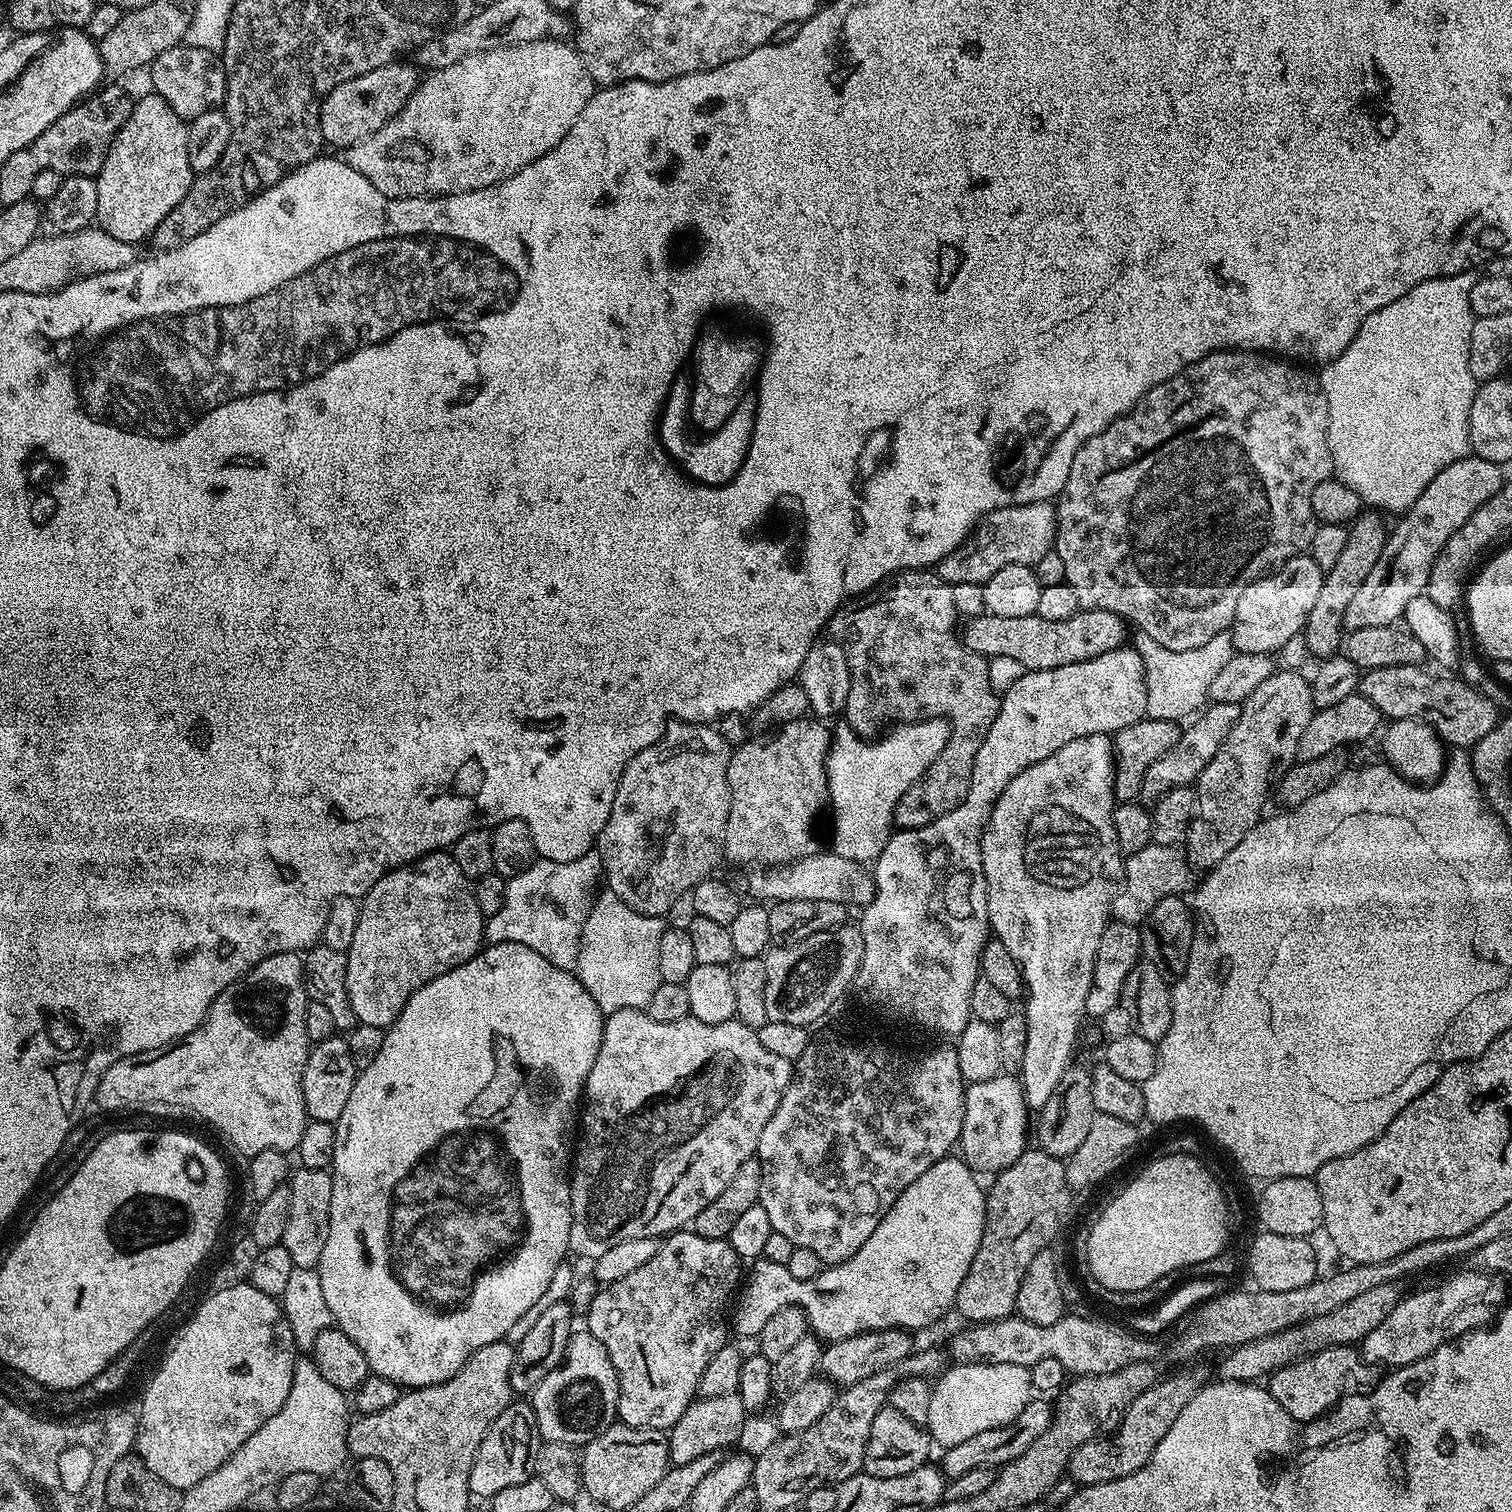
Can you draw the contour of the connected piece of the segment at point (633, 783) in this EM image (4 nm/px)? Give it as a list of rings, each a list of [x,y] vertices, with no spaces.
[[[672,722],[646,750],[624,767],[610,818],[598,837],[602,876],[607,887],[626,906],[647,916],[663,917],[698,882],[709,879],[725,859],[726,822],[730,818],[732,791],[728,785],[730,745],[708,724]]]

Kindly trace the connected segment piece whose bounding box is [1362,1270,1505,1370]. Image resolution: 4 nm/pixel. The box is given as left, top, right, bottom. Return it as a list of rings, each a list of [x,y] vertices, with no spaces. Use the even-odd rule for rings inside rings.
[[[1483,1270],[1472,1271],[1476,1272],[1460,1272],[1450,1277],[1445,1284],[1436,1284],[1433,1288],[1424,1288],[1413,1296],[1405,1295],[1401,1298],[1394,1310],[1390,1310],[1390,1314],[1386,1314],[1386,1318],[1382,1318],[1382,1322],[1378,1322],[1378,1326],[1374,1326],[1374,1330],[1364,1336],[1364,1359],[1369,1364],[1383,1366],[1388,1370],[1403,1368],[1406,1364],[1426,1358],[1426,1354],[1447,1340],[1455,1340],[1458,1330],[1475,1330],[1487,1325],[1505,1303],[1505,1281]]]

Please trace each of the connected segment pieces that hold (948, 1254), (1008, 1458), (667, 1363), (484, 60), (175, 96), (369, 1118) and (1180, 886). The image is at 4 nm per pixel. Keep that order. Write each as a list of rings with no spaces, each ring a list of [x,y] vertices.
[[[949,1154],[934,1162],[926,1174],[914,1178],[914,1182],[910,1182],[910,1186],[898,1194],[894,1206],[890,1206],[882,1222],[878,1222],[874,1234],[862,1242],[862,1250],[858,1250],[858,1254],[841,1264],[825,1267],[812,1280],[792,1277],[786,1264],[763,1258],[755,1261],[751,1265],[752,1273],[749,1276],[747,1273],[744,1293],[742,1288],[740,1301],[738,1296],[734,1304],[736,1317],[731,1317],[730,1324],[735,1335],[759,1337],[770,1314],[782,1310],[782,1306],[787,1304],[799,1304],[806,1314],[809,1329],[824,1342],[887,1328],[917,1330],[930,1327],[935,1320],[943,1318],[947,1308],[955,1305],[958,1286],[962,1286],[962,1278],[966,1278],[970,1262],[974,1262],[974,1254],[978,1254],[978,1246],[982,1242],[986,1192],[983,1187],[980,1189],[976,1180],[979,1180],[977,1173],[955,1155]]]
[[[1033,1398],[1028,1401],[1027,1406],[1009,1424],[994,1426],[994,1430],[981,1430],[978,1434],[970,1434],[966,1442],[958,1442],[958,1446],[950,1446],[943,1449],[944,1464],[942,1471],[948,1480],[958,1478],[958,1474],[966,1474],[970,1470],[978,1470],[978,1466],[999,1469],[1005,1464],[1014,1462],[1026,1450],[1030,1448],[1042,1436],[1050,1426],[1054,1408],[1047,1399]]]
[[[681,1230],[663,1237],[658,1254],[654,1254],[650,1262],[626,1274],[626,1278],[618,1278],[618,1282],[599,1289],[600,1293],[588,1304],[586,1328],[602,1342],[602,1346],[606,1346],[606,1354],[610,1354],[610,1362],[614,1362],[618,1378],[616,1414],[619,1423],[631,1428],[667,1430],[686,1414],[697,1397],[696,1387],[702,1378],[702,1370],[706,1370],[710,1358],[729,1343],[730,1324],[726,1316],[724,1320],[724,1311],[727,1308],[729,1311],[730,1301],[741,1283],[740,1267],[740,1255],[727,1240],[702,1238],[702,1234]]]
[[[560,38],[535,40],[534,42],[522,42],[518,46],[502,46],[494,50],[482,50],[478,54],[470,54],[470,58],[462,58],[462,62],[454,62],[454,66],[446,66],[442,70],[425,75],[420,84],[414,90],[414,94],[406,102],[406,106],[382,130],[370,134],[362,142],[353,144],[346,152],[346,163],[358,174],[365,176],[367,180],[379,192],[387,196],[446,196],[454,192],[473,192],[486,186],[494,186],[522,170],[522,166],[530,166],[542,154],[554,150],[562,138],[578,122],[578,114],[586,110],[594,91],[594,77],[584,65],[584,58],[571,43]]]
[[[181,42],[158,54],[150,65],[152,72],[151,91],[160,96],[178,114],[180,119],[191,122],[198,114],[206,114],[219,109],[224,103],[224,95],[228,93],[228,79],[224,73],[223,59],[210,50],[202,50],[198,46],[190,46]]]
[[[488,944],[481,947],[475,956],[471,956],[465,964],[459,964],[454,970],[434,978],[426,986],[422,986],[409,998],[406,1006],[398,1014],[391,1028],[384,1033],[382,1050],[378,1058],[370,1062],[370,1066],[359,1069],[354,1090],[350,1090],[350,1098],[342,1109],[342,1114],[336,1119],[336,1141],[334,1142],[334,1158],[332,1159],[331,1174],[334,1194],[330,1194],[330,1234],[326,1234],[326,1247],[322,1249],[319,1274],[322,1278],[322,1292],[326,1294],[326,1304],[330,1306],[330,1312],[335,1327],[340,1328],[366,1354],[366,1362],[369,1369],[375,1375],[382,1378],[390,1378],[396,1384],[405,1389],[425,1388],[431,1384],[446,1382],[459,1370],[474,1354],[474,1350],[482,1350],[482,1346],[490,1346],[490,1342],[498,1342],[505,1339],[508,1331],[518,1318],[525,1314],[534,1302],[541,1298],[554,1275],[555,1267],[560,1261],[569,1255],[570,1249],[570,1222],[572,1221],[572,1186],[570,1183],[570,1148],[568,1152],[568,1139],[572,1136],[572,1127],[578,1124],[578,1109],[582,1104],[584,1083],[588,1080],[590,1066],[594,1066],[594,1058],[598,1058],[598,1046],[602,1042],[602,1030],[604,1029],[605,1013],[601,1012],[598,1002],[590,998],[586,986],[575,971],[554,966],[542,954],[530,950],[530,946],[521,944]]]
[[[1155,842],[1146,845],[1142,850],[1138,850],[1138,854],[1129,856],[1124,861],[1124,883],[1120,885],[1120,893],[1112,903],[1111,919],[1137,926],[1143,925],[1150,910],[1154,910],[1154,906],[1162,902],[1162,898],[1187,893],[1192,875],[1194,869],[1189,864],[1183,847]]]

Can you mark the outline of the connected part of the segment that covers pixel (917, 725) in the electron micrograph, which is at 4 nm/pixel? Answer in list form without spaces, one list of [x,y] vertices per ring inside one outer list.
[[[937,718],[935,720],[913,720],[911,722],[900,722],[895,725],[893,732],[888,732],[880,741],[875,744],[872,740],[863,740],[861,733],[853,728],[847,722],[841,722],[840,725],[835,725],[834,735],[832,737],[832,746],[828,750],[828,804],[830,805],[830,812],[832,808],[832,844],[830,844],[831,851],[842,854],[842,858],[850,858],[856,860],[859,864],[867,865],[869,862],[874,862],[882,854],[882,850],[886,846],[889,836],[894,831],[894,821],[896,819],[896,807],[902,798],[902,794],[906,794],[912,788],[917,787],[920,781],[928,772],[928,767],[942,754],[942,750],[946,750],[946,742],[952,733],[951,727],[947,720]]]

